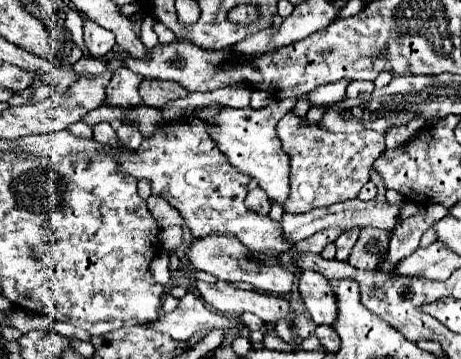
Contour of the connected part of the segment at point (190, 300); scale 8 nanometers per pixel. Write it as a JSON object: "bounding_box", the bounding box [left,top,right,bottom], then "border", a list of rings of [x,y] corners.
{"bounding_box":[147,293,239,341],"border":[[[193,293],[185,295],[177,309],[171,313],[160,315],[158,320],[147,323],[149,329],[159,333],[169,333],[173,339],[185,341],[193,337],[195,333],[207,333],[211,329],[223,329],[223,327],[235,327],[239,325],[239,317],[225,317],[215,311],[209,311],[201,299],[197,299]]]}

